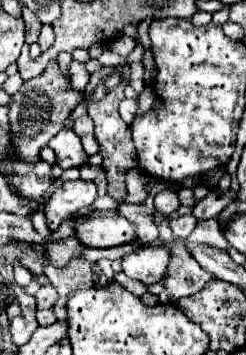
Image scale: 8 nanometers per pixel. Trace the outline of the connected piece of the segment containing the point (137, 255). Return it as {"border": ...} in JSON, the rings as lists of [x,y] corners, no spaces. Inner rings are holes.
{"border":[[[158,243],[142,245],[122,259],[122,271],[132,279],[142,281],[144,285],[162,281],[166,267],[168,267],[168,247]]]}

